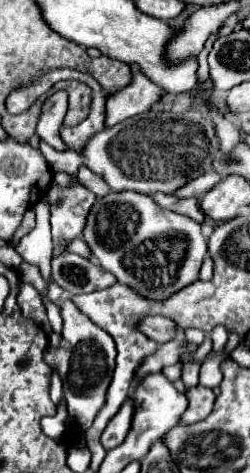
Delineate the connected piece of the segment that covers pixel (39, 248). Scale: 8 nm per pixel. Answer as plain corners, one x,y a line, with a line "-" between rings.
40,201
36,211
36,227
20,241
16,251
26,263
40,267
42,277
50,279
50,261
52,261
52,235
50,235
50,207
46,201

